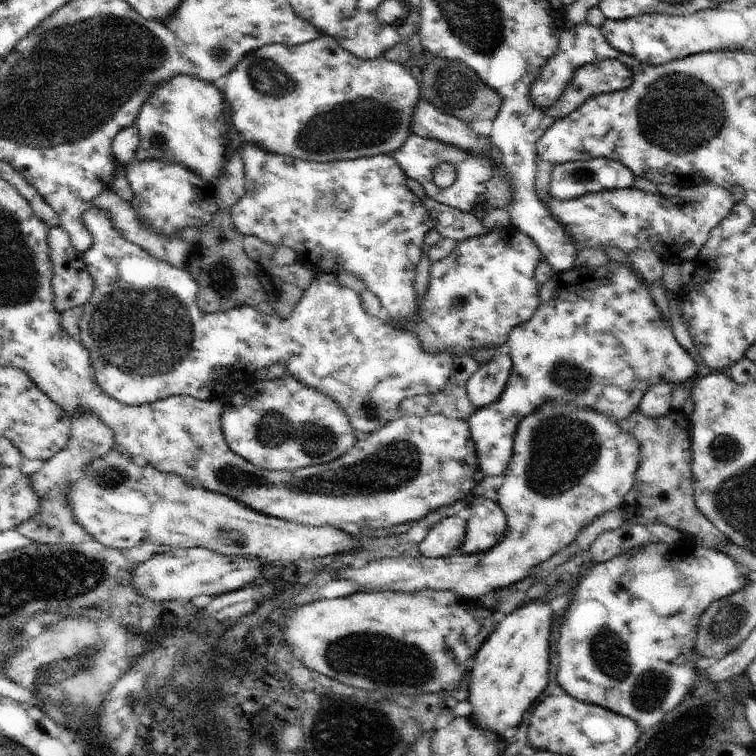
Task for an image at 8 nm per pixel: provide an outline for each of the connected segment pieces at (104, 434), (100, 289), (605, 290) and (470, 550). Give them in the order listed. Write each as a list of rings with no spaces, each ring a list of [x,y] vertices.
[[[82,412],[77,417],[72,417],[72,434],[68,444],[56,455],[53,456],[49,461],[46,461],[42,468],[35,472],[31,477],[33,478],[33,487],[38,493],[41,500],[41,507],[43,508],[40,513],[30,520],[27,520],[24,524],[21,524],[16,530],[25,537],[42,542],[42,544],[54,544],[54,540],[58,540],[60,543],[80,543],[84,540],[88,540],[88,533],[84,530],[84,527],[77,523],[76,517],[72,512],[70,503],[68,502],[69,487],[73,482],[73,478],[82,476],[82,472],[85,467],[98,457],[105,457],[107,452],[115,445],[113,442],[113,431],[110,431],[108,426],[104,425],[103,422],[97,418],[96,415],[91,413]]]
[[[94,206],[84,211],[80,215],[80,220],[92,233],[93,238],[93,245],[88,249],[88,252],[83,254],[88,272],[93,278],[93,295],[90,297],[90,300],[82,306],[84,312],[79,324],[80,334],[78,340],[90,351],[92,364],[95,366],[97,381],[100,383],[101,389],[121,403],[138,406],[146,403],[150,404],[174,395],[190,395],[201,401],[222,399],[225,392],[232,388],[233,384],[246,379],[252,379],[254,373],[261,368],[268,368],[277,362],[285,362],[287,364],[287,372],[284,376],[295,376],[310,388],[315,388],[317,391],[326,394],[326,396],[332,397],[344,409],[344,412],[348,413],[349,419],[358,432],[372,433],[395,418],[396,411],[404,399],[416,395],[436,394],[444,388],[446,381],[450,378],[454,358],[451,354],[441,352],[436,355],[431,355],[421,349],[420,339],[410,331],[399,331],[395,329],[385,316],[371,317],[362,308],[359,294],[351,288],[340,284],[337,279],[338,274],[336,273],[316,272],[315,279],[308,285],[308,288],[305,288],[304,294],[300,302],[295,306],[294,312],[286,319],[281,319],[277,315],[268,316],[262,314],[255,308],[249,306],[236,307],[223,313],[208,314],[197,305],[199,286],[187,269],[179,269],[170,263],[158,260],[140,245],[122,238],[117,227],[111,223],[109,215],[106,215],[103,211],[99,211]]]
[[[608,261],[607,264],[599,267],[595,265],[584,267],[575,266],[573,269],[564,272],[555,272],[554,276],[552,276],[548,282],[545,282],[539,287],[539,297],[540,304],[534,311],[534,316],[531,316],[528,322],[516,327],[511,334],[508,335],[505,348],[512,357],[513,367],[500,398],[487,407],[479,408],[476,414],[473,414],[468,420],[471,428],[471,435],[476,445],[480,471],[484,475],[503,475],[508,470],[509,464],[512,462],[514,439],[520,421],[526,419],[527,416],[536,412],[542,405],[545,405],[550,400],[561,403],[562,405],[574,403],[579,409],[606,415],[614,422],[623,425],[623,423],[630,418],[631,414],[639,411],[641,400],[644,394],[648,392],[649,388],[652,388],[658,383],[666,383],[676,388],[678,386],[692,386],[694,384],[694,378],[698,378],[696,368],[699,366],[696,365],[694,358],[690,356],[687,349],[682,347],[674,337],[673,326],[654,302],[649,289],[649,283],[644,282],[634,272],[630,262],[621,264],[617,261]]]
[[[476,493],[468,499],[471,518],[467,522],[465,539],[458,549],[460,555],[475,555],[491,551],[504,537],[506,513],[491,499]]]

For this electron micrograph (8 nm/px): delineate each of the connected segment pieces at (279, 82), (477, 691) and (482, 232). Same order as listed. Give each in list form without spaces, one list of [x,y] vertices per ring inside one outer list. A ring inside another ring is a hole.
[[[322,34],[319,38],[307,43],[290,46],[272,43],[264,45],[258,50],[250,51],[237,64],[237,67],[230,74],[227,74],[223,93],[225,94],[225,99],[230,104],[230,110],[232,111],[231,120],[234,123],[234,128],[240,133],[245,144],[254,145],[268,153],[294,156],[303,161],[329,163],[381,154],[392,155],[395,151],[398,151],[412,133],[412,115],[421,96],[418,78],[418,73],[406,69],[404,65],[387,61],[383,56],[372,60],[358,58],[351,52],[344,50],[332,37]]]
[[[533,594],[527,603],[505,615],[488,640],[474,657],[469,702],[473,705],[470,716],[477,727],[497,732],[501,739],[510,726],[518,726],[524,714],[550,682],[550,634],[554,612],[550,602]]]
[[[430,198],[422,202],[435,222],[435,229],[444,239],[454,239],[460,242],[489,235],[489,230],[483,226],[481,218],[475,214],[441,205]]]

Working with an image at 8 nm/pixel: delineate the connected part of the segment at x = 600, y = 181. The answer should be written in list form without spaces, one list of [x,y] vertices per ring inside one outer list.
[[[600,157],[589,161],[568,161],[555,165],[551,171],[549,192],[554,198],[572,200],[598,191],[630,188],[634,183],[635,176],[629,168],[626,168],[621,162]]]

